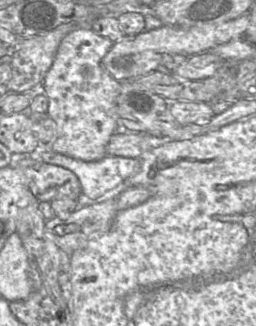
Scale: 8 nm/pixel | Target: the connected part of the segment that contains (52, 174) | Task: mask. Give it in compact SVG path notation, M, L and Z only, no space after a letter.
M43 162L28 169L28 184L39 202L61 198L77 200L82 193L80 181L71 170Z

